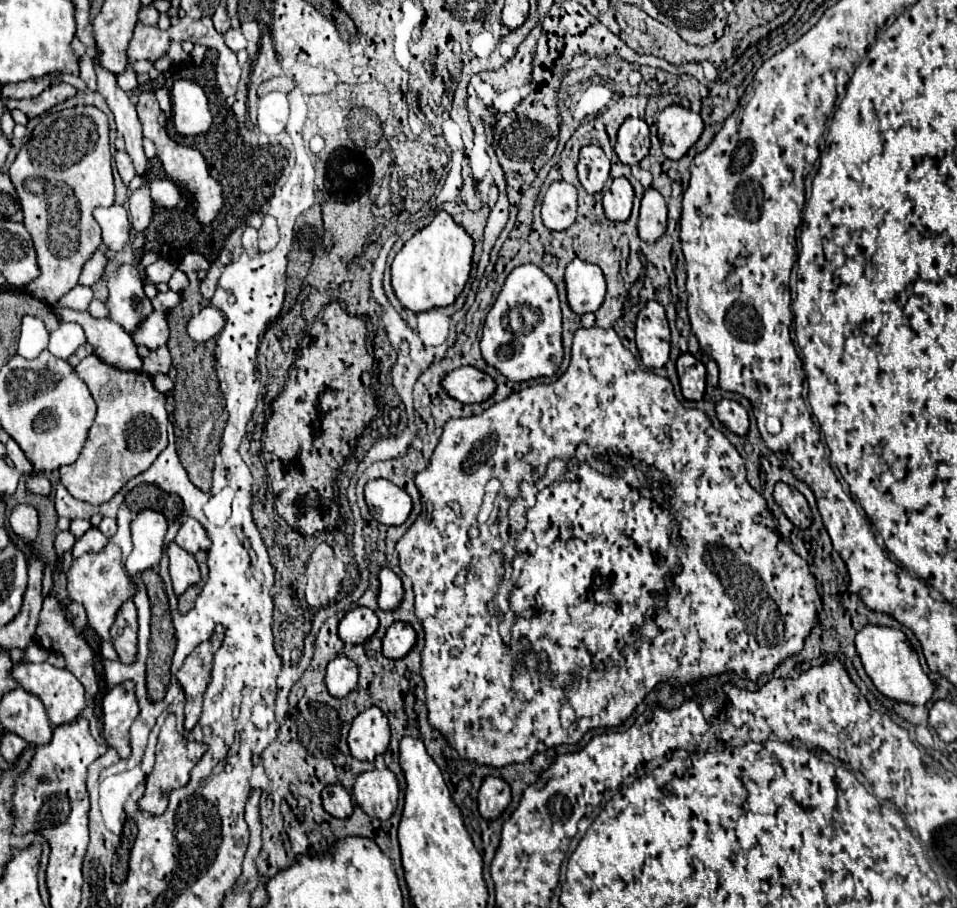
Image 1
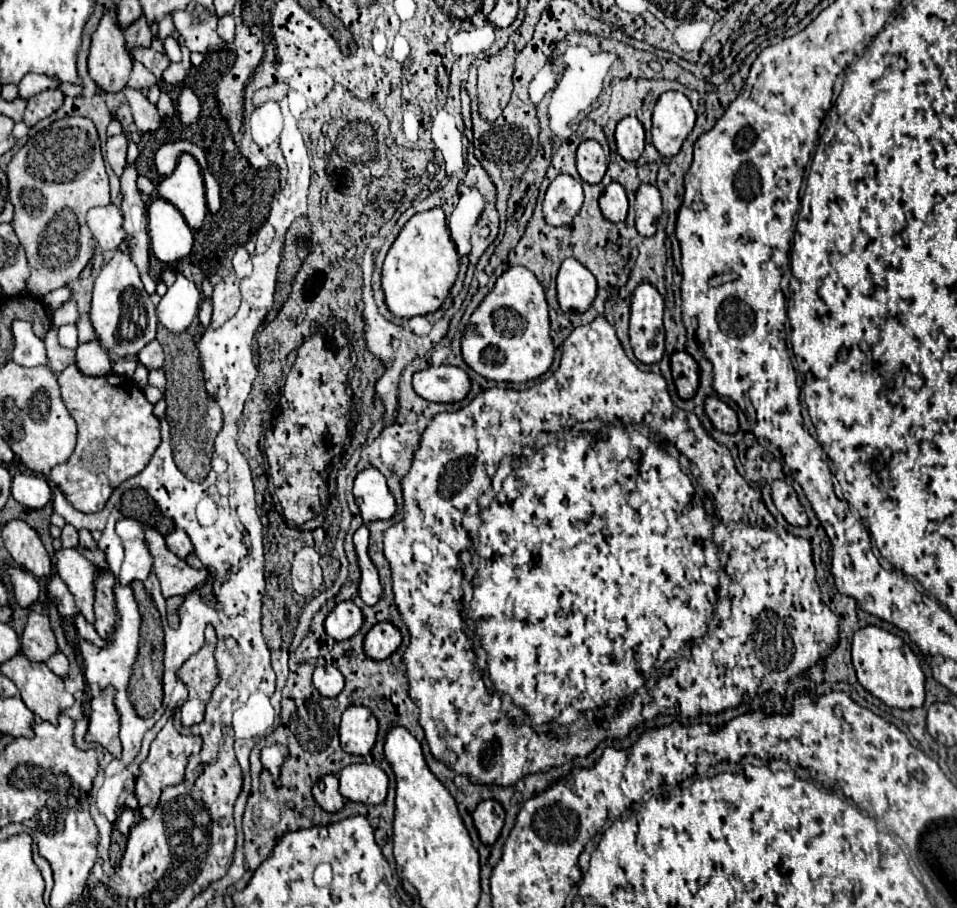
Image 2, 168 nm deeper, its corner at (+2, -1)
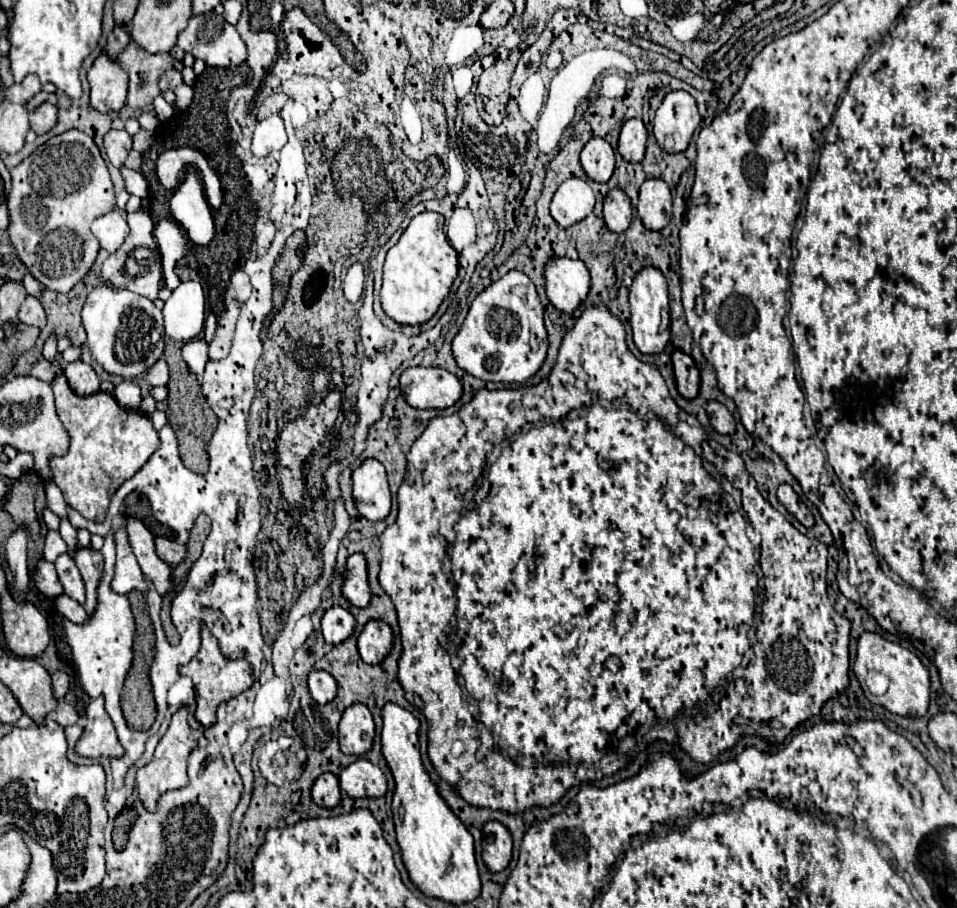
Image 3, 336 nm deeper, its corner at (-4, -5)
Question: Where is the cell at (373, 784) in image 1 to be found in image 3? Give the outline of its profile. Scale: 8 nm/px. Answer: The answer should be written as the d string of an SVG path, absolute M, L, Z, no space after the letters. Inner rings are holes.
M360 758L346 766L340 776L340 788L350 798L378 798L386 794L384 772L366 758Z

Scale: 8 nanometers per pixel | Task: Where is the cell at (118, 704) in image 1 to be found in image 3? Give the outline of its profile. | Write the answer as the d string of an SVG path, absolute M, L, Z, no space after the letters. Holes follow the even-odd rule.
M102 698L92 700L86 706L86 726L76 744L76 752L88 758L120 758L124 754L110 716L104 710Z

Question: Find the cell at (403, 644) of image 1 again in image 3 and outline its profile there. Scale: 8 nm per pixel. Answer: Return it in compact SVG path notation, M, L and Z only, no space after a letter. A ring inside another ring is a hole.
M368 620L358 636L358 652L366 664L380 664L392 648L392 630L382 620Z

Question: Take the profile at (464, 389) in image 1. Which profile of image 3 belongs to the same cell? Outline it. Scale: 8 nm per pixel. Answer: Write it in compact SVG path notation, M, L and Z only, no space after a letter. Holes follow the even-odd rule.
M434 366L406 368L400 374L400 390L412 408L448 408L462 396L460 380Z

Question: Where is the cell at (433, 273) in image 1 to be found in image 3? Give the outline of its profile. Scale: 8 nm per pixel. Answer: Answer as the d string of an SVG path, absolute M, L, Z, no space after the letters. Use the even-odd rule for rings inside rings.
M418 214L386 254L380 302L386 316L398 324L416 326L428 322L436 314L442 300L448 296L450 286L458 276L458 254L446 240L442 226L444 218L440 214Z

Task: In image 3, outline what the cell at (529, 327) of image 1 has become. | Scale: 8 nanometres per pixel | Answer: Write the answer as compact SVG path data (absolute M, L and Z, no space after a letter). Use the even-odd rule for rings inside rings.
M520 270L506 272L474 298L460 332L452 340L452 354L462 370L486 382L504 384L524 382L536 374L546 358L546 348L548 336L544 328L544 310L536 286Z

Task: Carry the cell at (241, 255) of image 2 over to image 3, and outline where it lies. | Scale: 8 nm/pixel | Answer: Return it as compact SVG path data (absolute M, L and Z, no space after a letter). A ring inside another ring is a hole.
M236 270L232 274L232 290L236 294L236 300L240 304L244 304L248 298L250 298L250 292L252 292L252 286L250 286L250 280L246 278L244 270Z

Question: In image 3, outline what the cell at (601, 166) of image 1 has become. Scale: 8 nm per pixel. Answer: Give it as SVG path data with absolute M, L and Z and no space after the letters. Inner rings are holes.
M592 138L584 146L580 162L590 180L608 182L614 172L614 148L602 138Z

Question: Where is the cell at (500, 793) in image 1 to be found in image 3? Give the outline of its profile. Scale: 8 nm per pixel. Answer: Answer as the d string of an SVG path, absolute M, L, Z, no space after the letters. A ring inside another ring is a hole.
M486 822L482 838L482 860L490 872L502 872L512 858L510 830L500 822Z

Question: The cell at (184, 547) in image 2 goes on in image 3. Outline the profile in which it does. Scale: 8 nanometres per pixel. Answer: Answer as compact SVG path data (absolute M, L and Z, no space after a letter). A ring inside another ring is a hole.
M154 538L154 544L156 544L158 558L162 562L166 562L168 566L176 566L186 556L186 548L182 544L168 540L168 538Z

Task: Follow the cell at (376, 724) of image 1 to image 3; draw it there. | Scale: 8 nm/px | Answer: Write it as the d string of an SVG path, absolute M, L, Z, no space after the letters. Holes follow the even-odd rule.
M352 704L344 710L338 728L338 742L344 754L366 754L374 740L374 720L364 704Z

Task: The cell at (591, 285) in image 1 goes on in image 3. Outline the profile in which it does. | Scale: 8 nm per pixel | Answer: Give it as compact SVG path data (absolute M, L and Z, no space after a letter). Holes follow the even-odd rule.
M548 258L544 266L546 296L562 312L574 312L590 292L590 274L582 260Z

